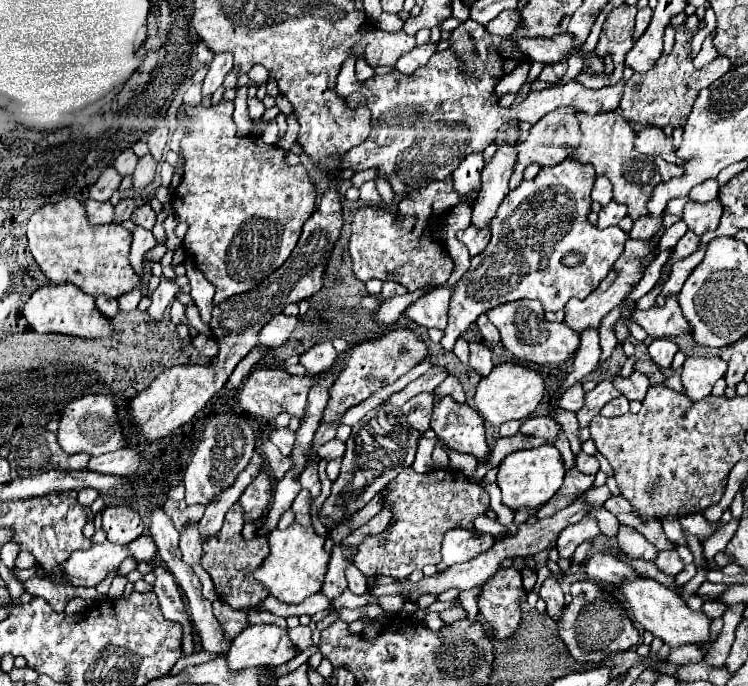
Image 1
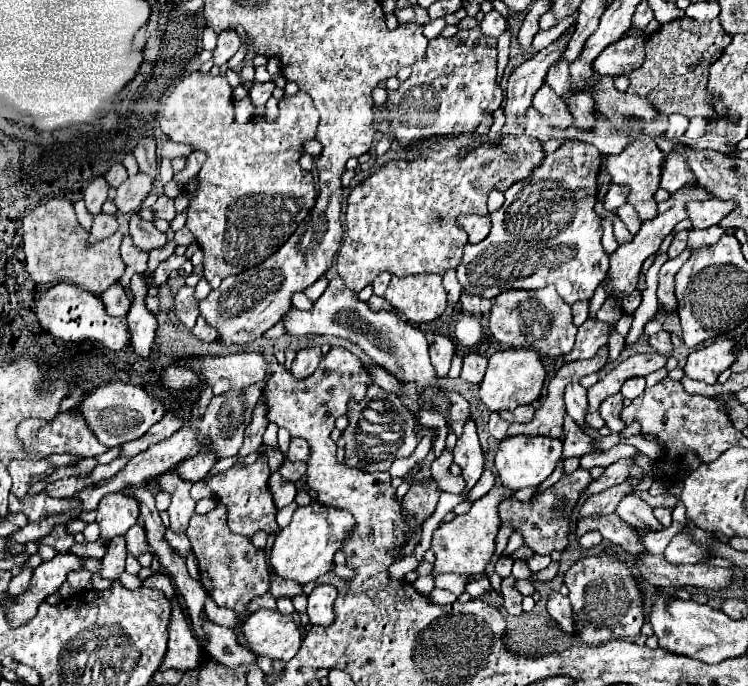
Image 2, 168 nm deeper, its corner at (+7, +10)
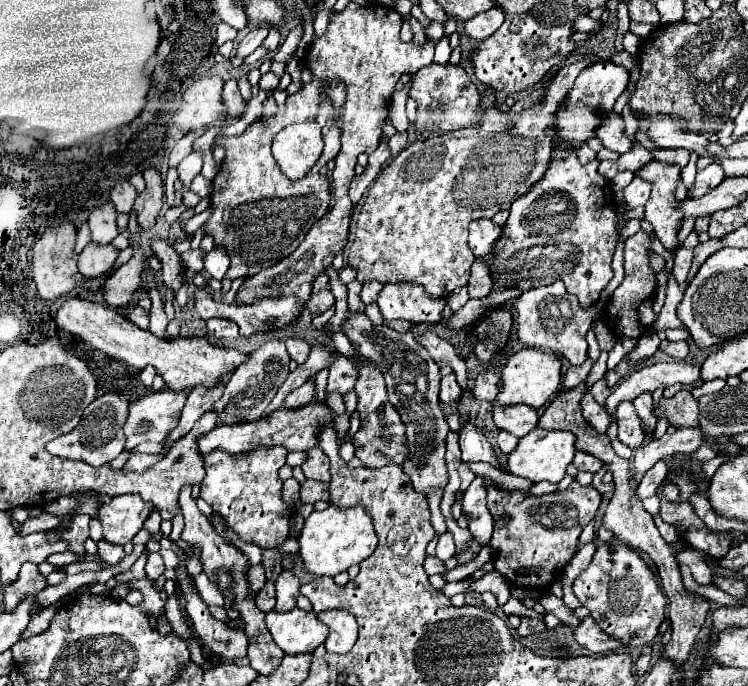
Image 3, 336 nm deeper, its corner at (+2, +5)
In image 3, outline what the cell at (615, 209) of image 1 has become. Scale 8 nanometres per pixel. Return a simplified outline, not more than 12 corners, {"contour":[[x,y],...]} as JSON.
{"contour":[[633,179],[625,189],[625,205],[629,209],[647,203],[651,185]]}

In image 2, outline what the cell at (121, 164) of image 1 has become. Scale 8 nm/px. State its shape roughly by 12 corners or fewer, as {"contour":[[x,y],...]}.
{"contour":[[122,164],[110,168],[104,178],[108,186],[118,186],[128,178]]}

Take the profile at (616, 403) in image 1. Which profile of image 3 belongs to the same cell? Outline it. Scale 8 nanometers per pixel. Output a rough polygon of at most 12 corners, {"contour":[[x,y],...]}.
{"contour":[[633,403],[617,407],[619,441],[631,449],[643,445],[645,435]]}

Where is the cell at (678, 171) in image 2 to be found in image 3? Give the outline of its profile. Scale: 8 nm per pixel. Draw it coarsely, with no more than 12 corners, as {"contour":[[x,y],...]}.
{"contour":[[721,165],[697,171],[689,197],[703,197],[723,179]]}

